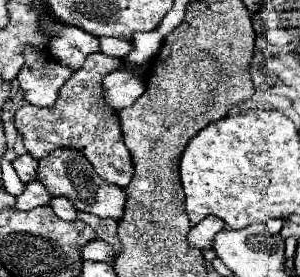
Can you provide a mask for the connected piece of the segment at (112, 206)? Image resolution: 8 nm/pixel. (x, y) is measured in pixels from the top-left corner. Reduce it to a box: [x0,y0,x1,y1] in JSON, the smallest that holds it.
[37,149,127,221]

